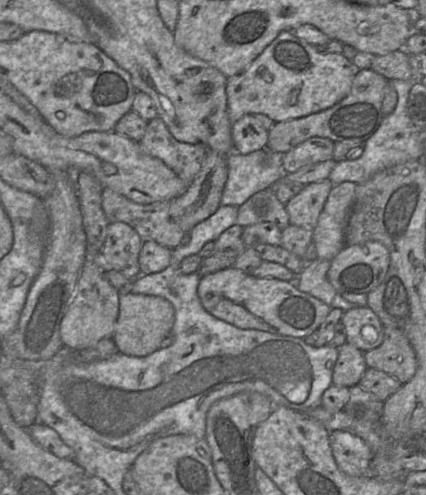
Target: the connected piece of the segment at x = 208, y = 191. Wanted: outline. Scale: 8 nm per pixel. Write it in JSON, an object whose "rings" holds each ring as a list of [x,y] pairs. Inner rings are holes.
{"rings":[[[207,150],[203,166],[188,189],[170,204],[170,216],[184,232],[211,216],[221,205],[228,177],[227,156]]]}

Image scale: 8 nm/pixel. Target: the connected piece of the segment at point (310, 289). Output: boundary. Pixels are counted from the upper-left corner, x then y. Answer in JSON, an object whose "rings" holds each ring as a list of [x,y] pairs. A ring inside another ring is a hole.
{"rings":[[[316,259],[313,262],[307,263],[291,283],[298,290],[308,293],[331,306],[338,292],[327,277],[330,264],[331,261],[323,259]]]}

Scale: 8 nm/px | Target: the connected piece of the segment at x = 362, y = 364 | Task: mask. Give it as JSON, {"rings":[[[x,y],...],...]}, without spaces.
{"rings":[[[347,342],[338,347],[338,352],[338,358],[333,367],[332,385],[347,388],[358,385],[368,368],[364,352]]]}

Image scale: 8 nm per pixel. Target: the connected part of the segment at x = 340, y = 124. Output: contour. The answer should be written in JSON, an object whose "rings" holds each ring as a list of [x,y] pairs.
{"rings":[[[370,69],[359,70],[353,78],[349,93],[332,107],[301,118],[277,122],[268,130],[266,148],[271,152],[286,153],[312,137],[323,137],[333,142],[364,143],[379,127],[382,101],[389,81]]]}

